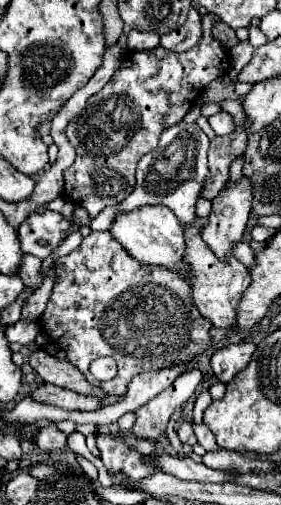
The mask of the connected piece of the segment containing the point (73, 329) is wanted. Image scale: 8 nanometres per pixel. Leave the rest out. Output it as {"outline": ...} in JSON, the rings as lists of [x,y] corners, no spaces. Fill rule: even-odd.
{"outline":[[[92,231],[82,239],[78,249],[54,261],[54,271],[56,283],[50,301],[46,303],[42,317],[38,317],[40,331],[48,337],[48,341],[66,351],[66,361],[70,361],[90,383],[102,387],[108,395],[122,397],[132,377],[144,371],[170,367],[178,361],[196,359],[212,347],[208,333],[212,325],[198,313],[188,281],[184,281],[184,277],[176,277],[168,269],[160,269],[160,265],[138,263],[118,241],[110,237],[108,231]],[[96,357],[112,357],[116,361],[118,375],[112,381],[100,383],[92,373],[88,373],[88,367]]]}

